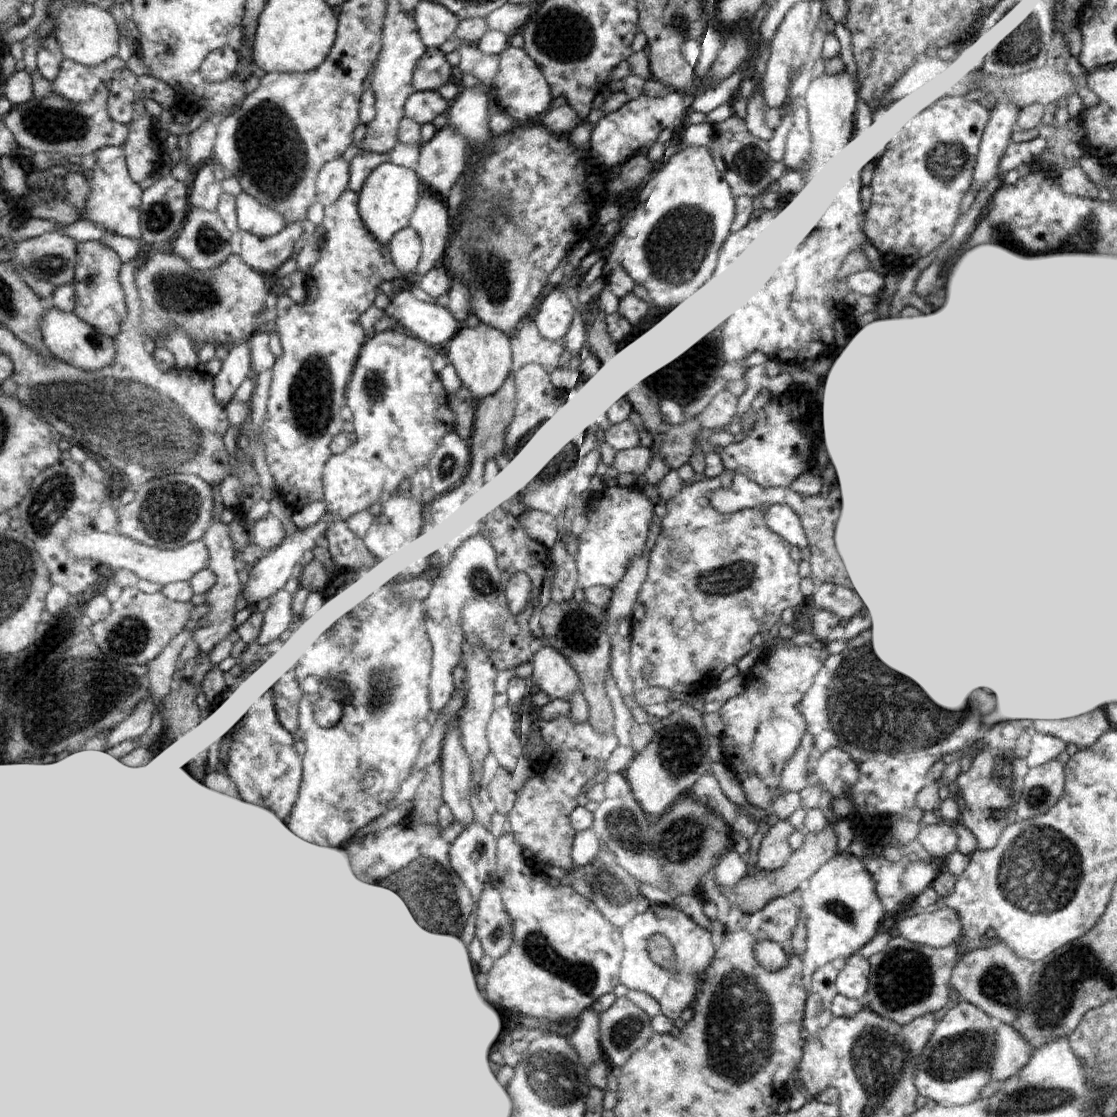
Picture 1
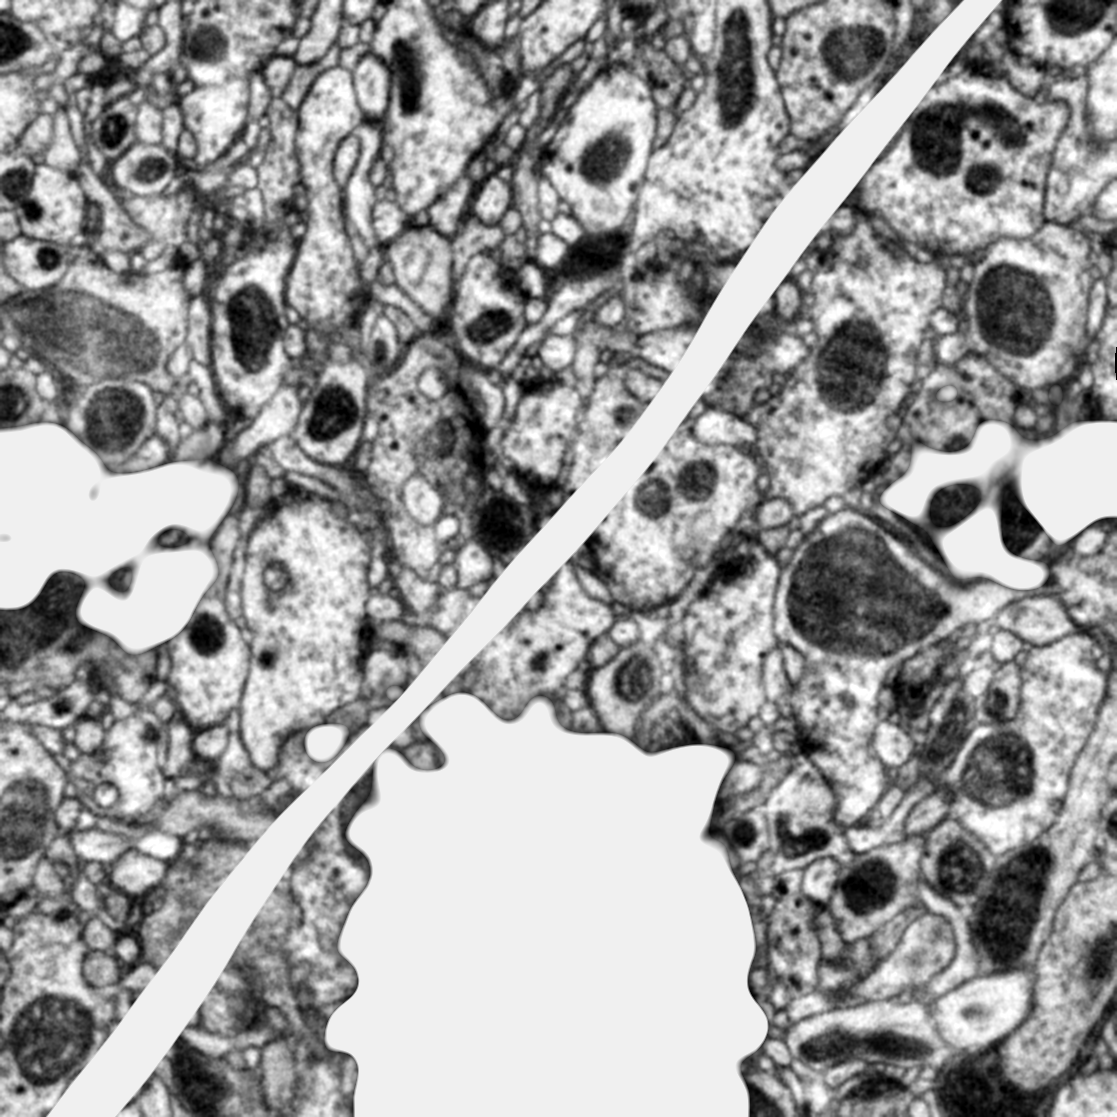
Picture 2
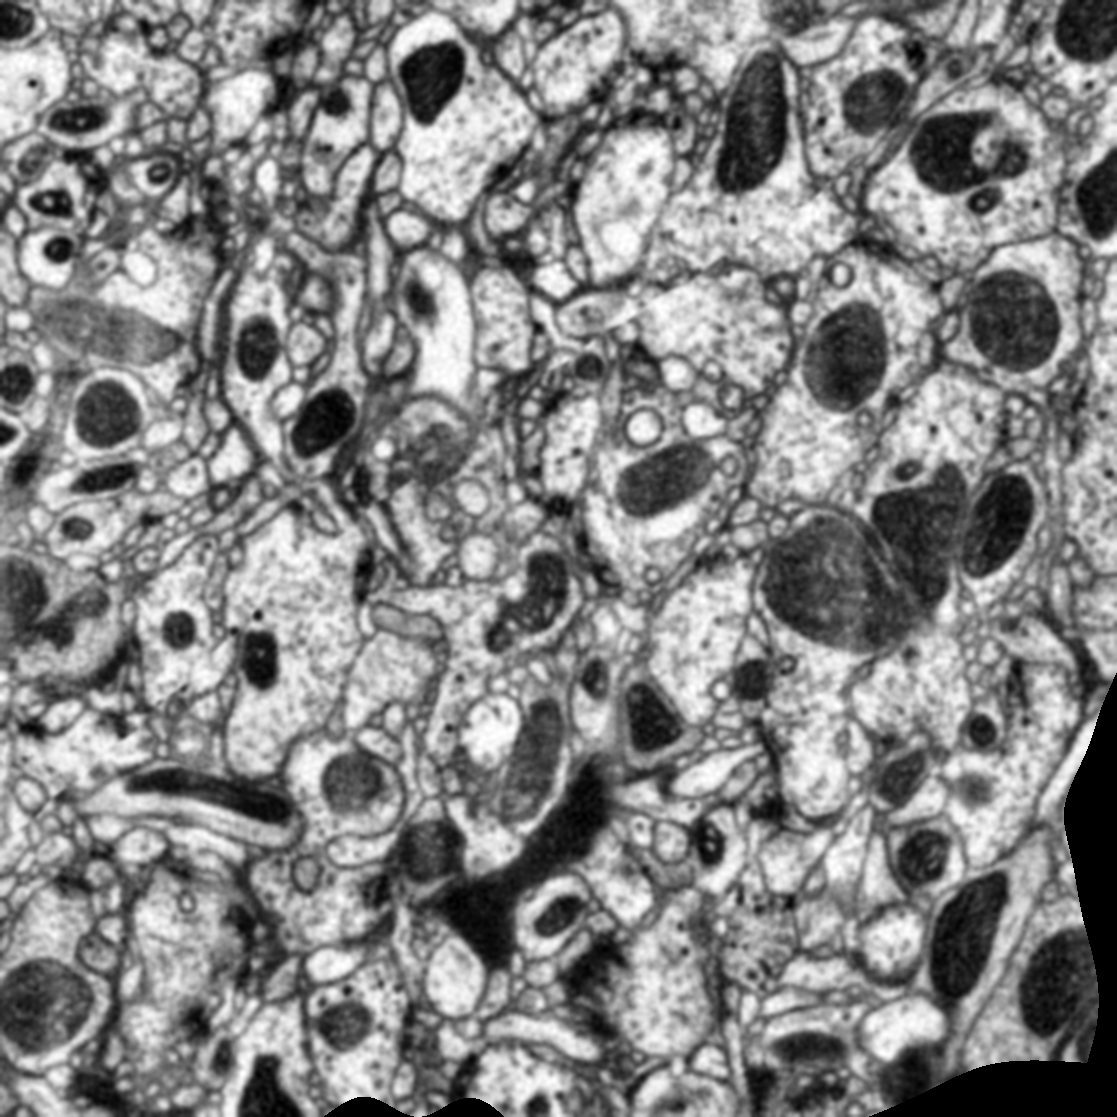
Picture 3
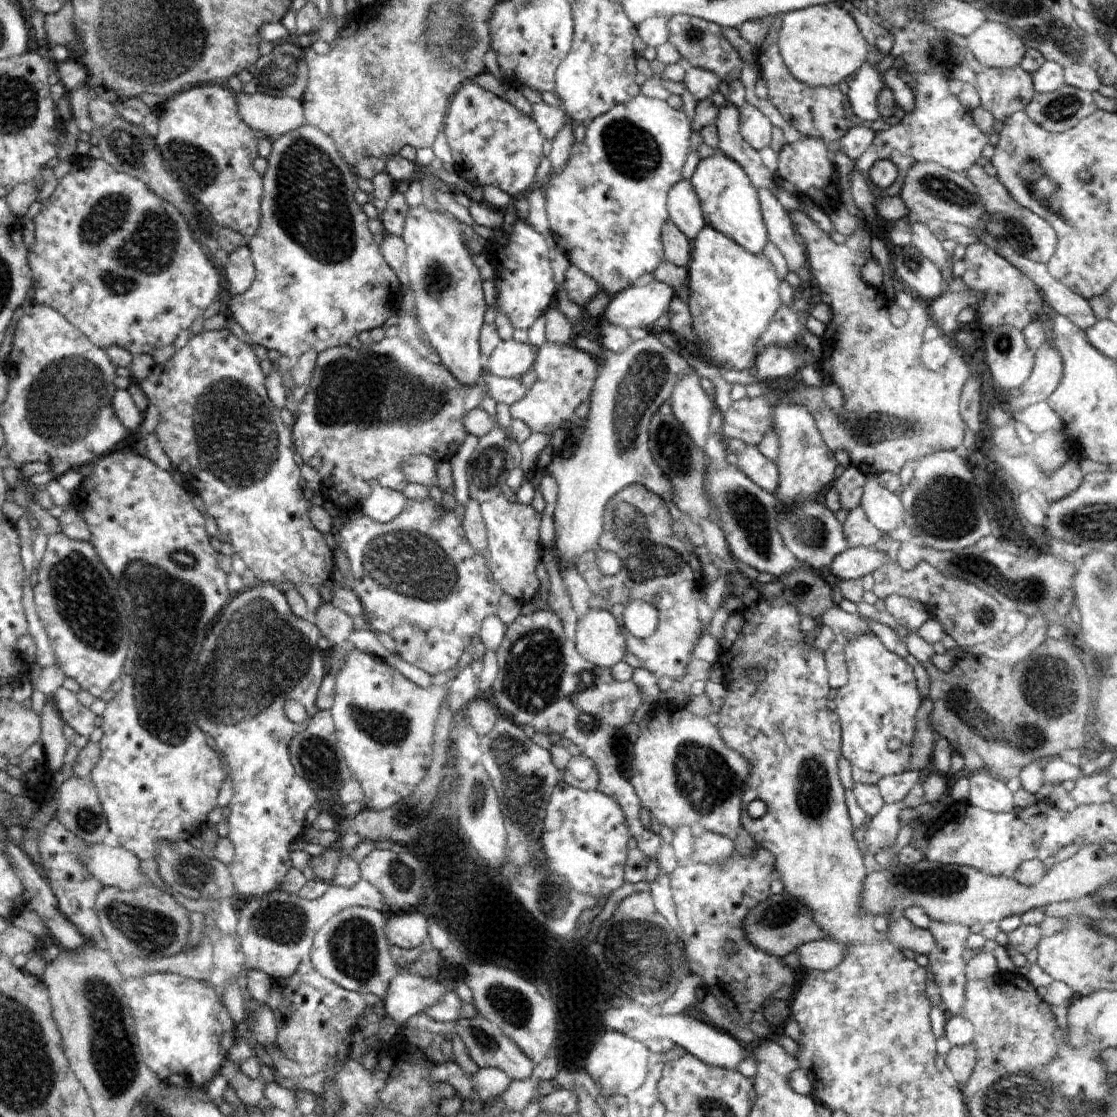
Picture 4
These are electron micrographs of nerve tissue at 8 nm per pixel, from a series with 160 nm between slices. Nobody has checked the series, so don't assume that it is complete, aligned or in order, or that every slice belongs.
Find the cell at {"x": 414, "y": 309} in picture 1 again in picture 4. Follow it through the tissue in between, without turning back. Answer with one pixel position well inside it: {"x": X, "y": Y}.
{"x": 640, "y": 306}

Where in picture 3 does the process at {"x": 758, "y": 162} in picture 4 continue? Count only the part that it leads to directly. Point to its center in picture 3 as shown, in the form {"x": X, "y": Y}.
{"x": 336, "y": 48}

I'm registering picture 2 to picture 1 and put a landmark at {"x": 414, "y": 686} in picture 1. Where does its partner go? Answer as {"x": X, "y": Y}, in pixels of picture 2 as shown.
{"x": 359, "y": 573}

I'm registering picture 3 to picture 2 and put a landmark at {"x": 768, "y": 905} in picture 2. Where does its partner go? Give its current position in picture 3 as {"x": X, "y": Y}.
{"x": 733, "y": 904}

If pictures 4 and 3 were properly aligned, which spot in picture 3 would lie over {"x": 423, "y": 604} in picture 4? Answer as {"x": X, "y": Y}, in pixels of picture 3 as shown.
{"x": 652, "y": 512}

